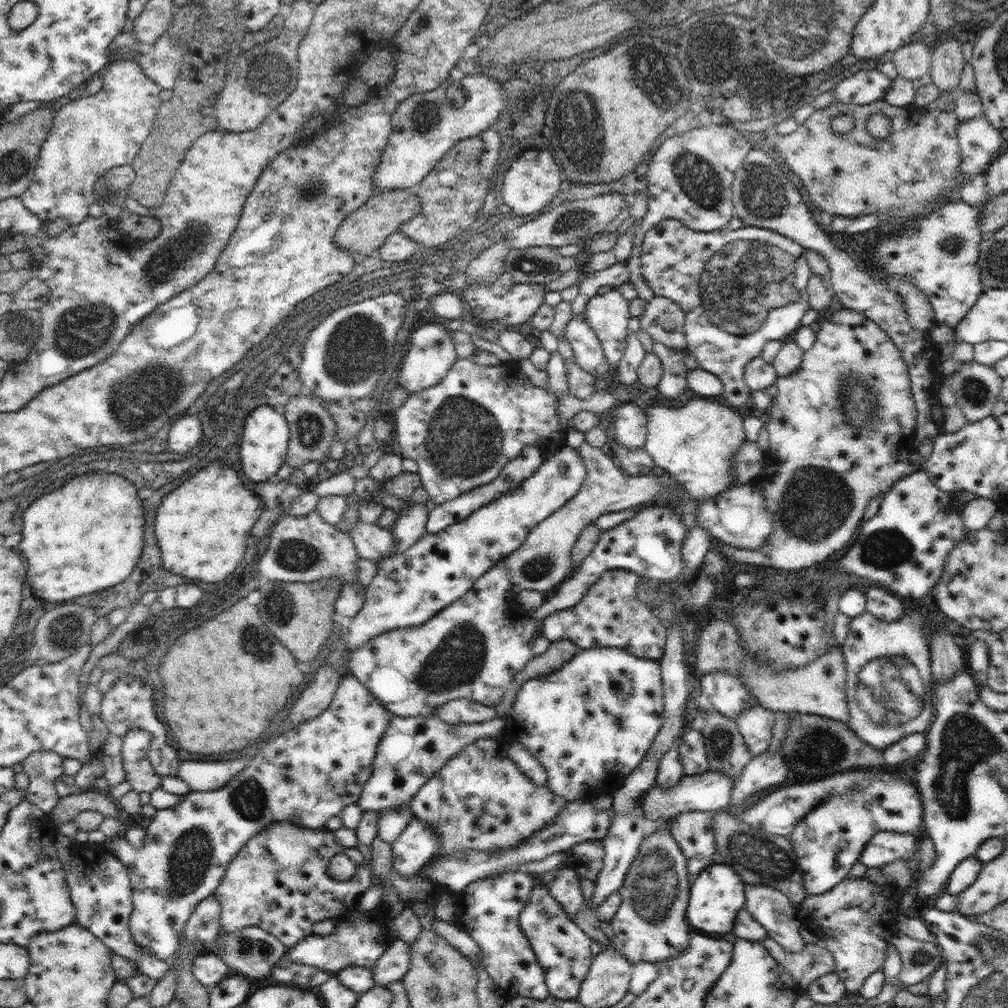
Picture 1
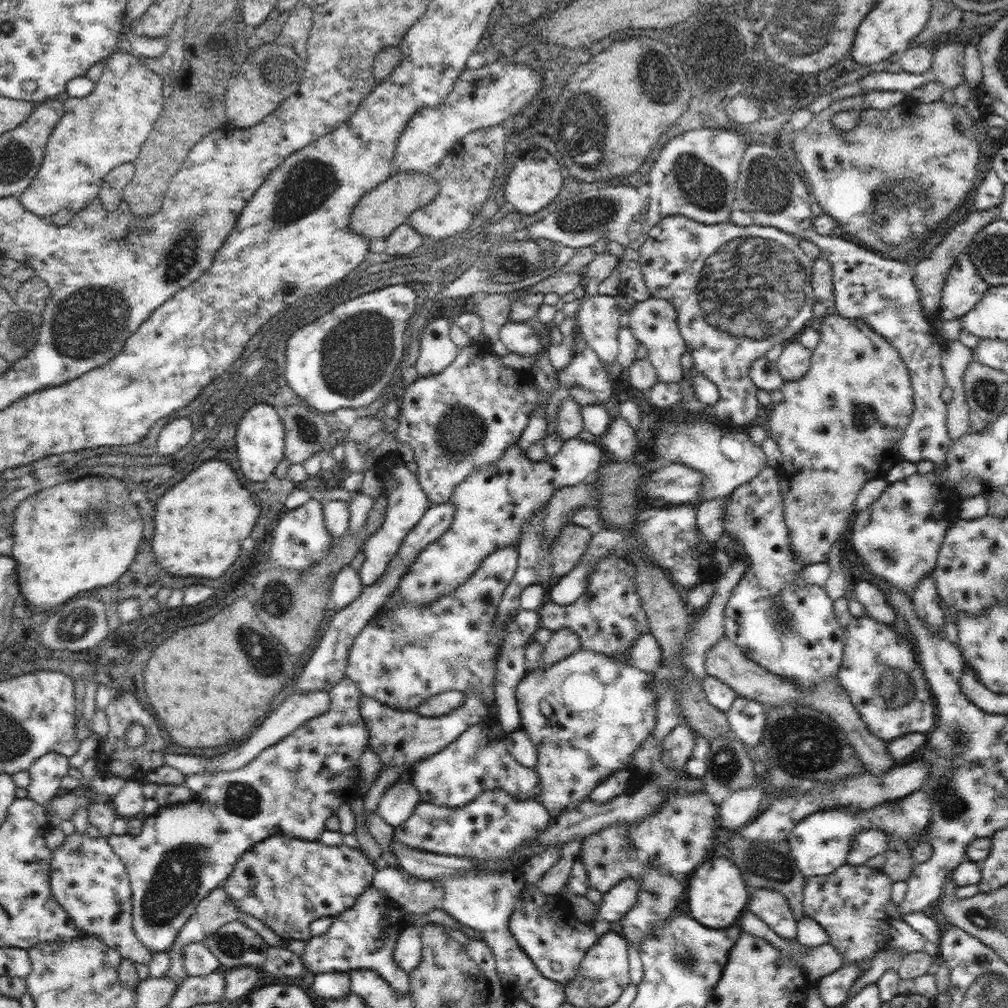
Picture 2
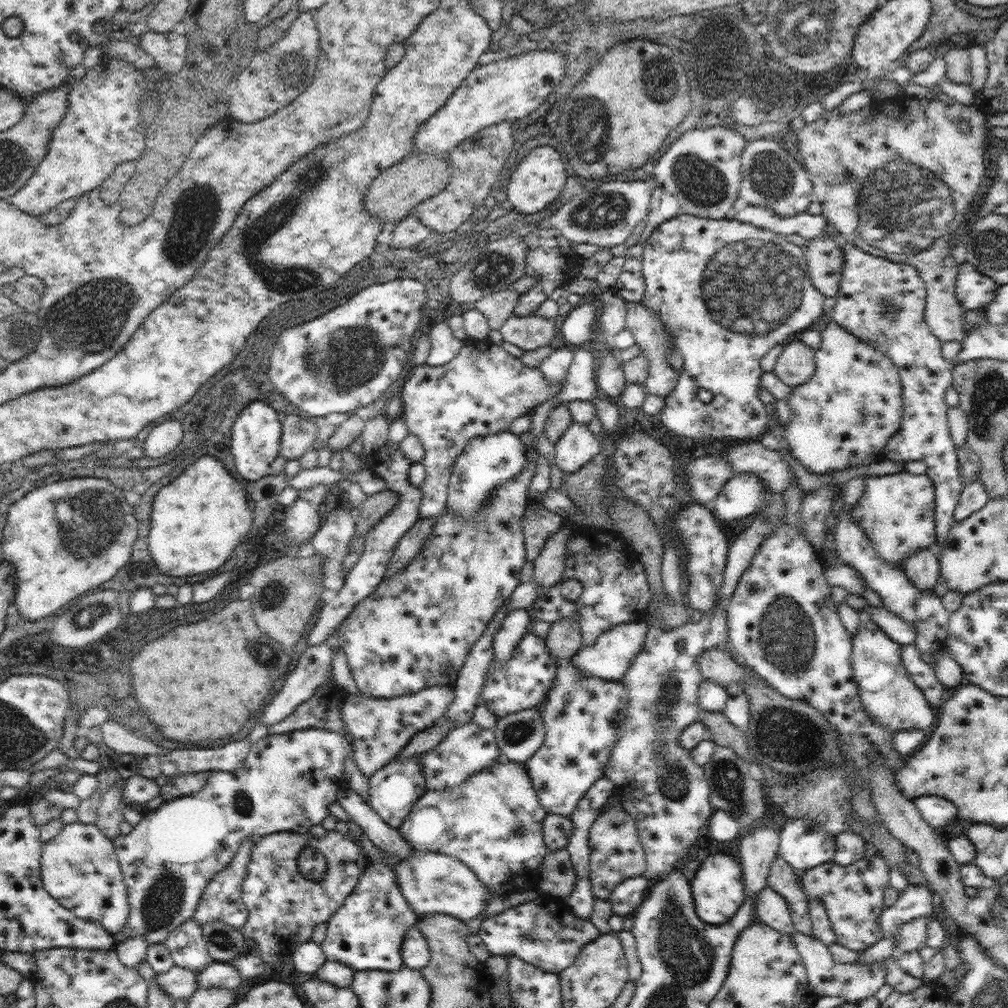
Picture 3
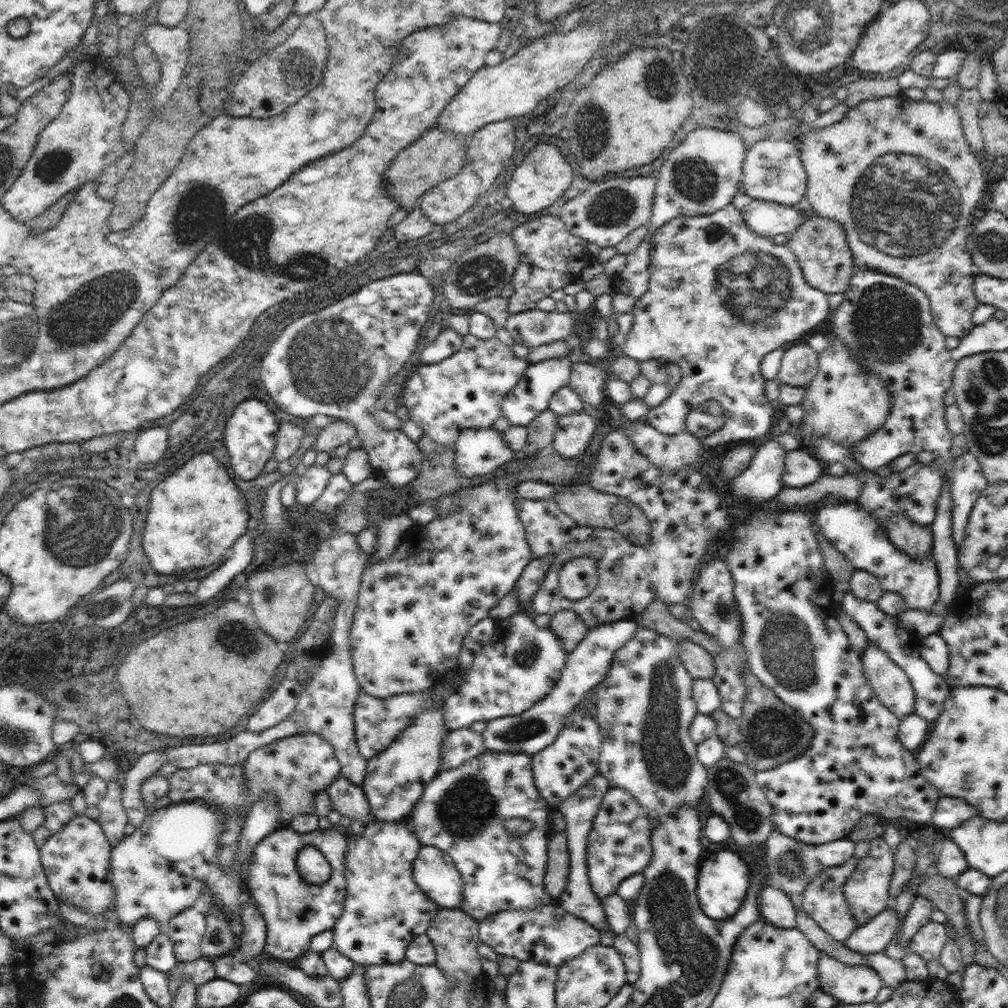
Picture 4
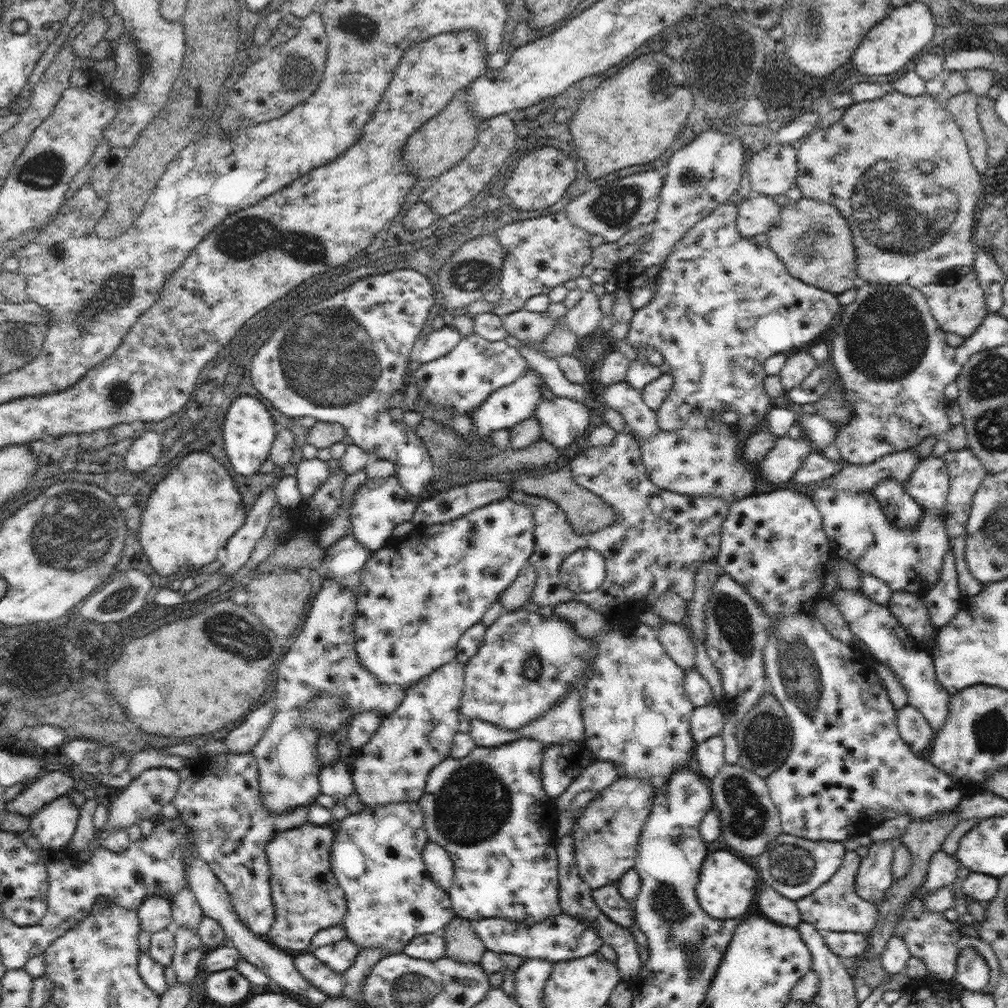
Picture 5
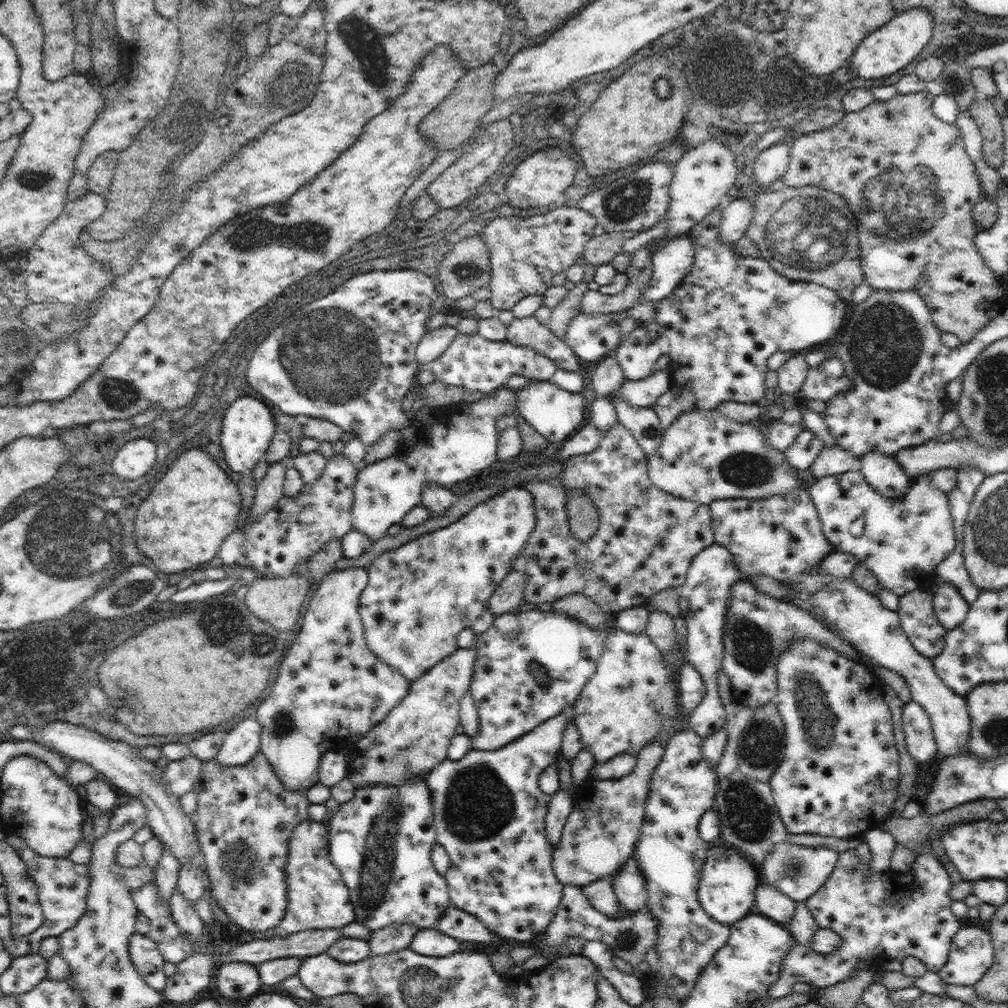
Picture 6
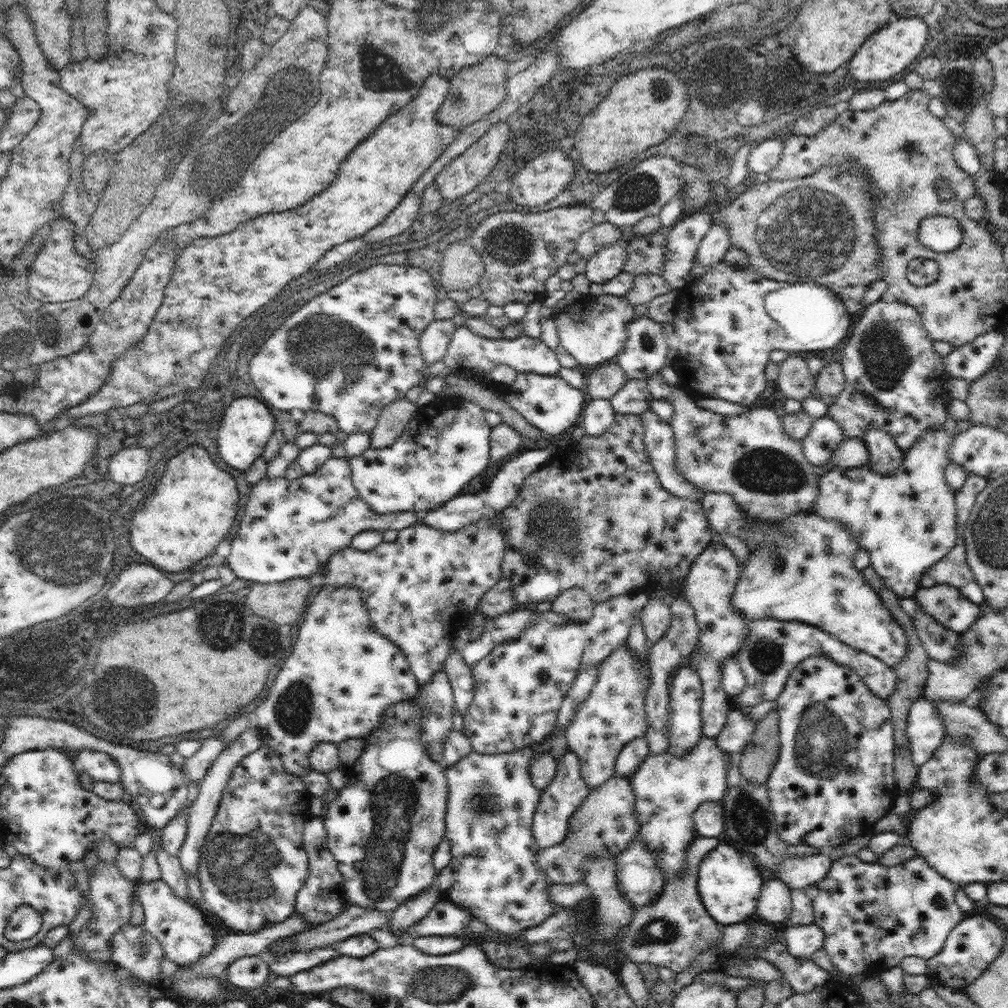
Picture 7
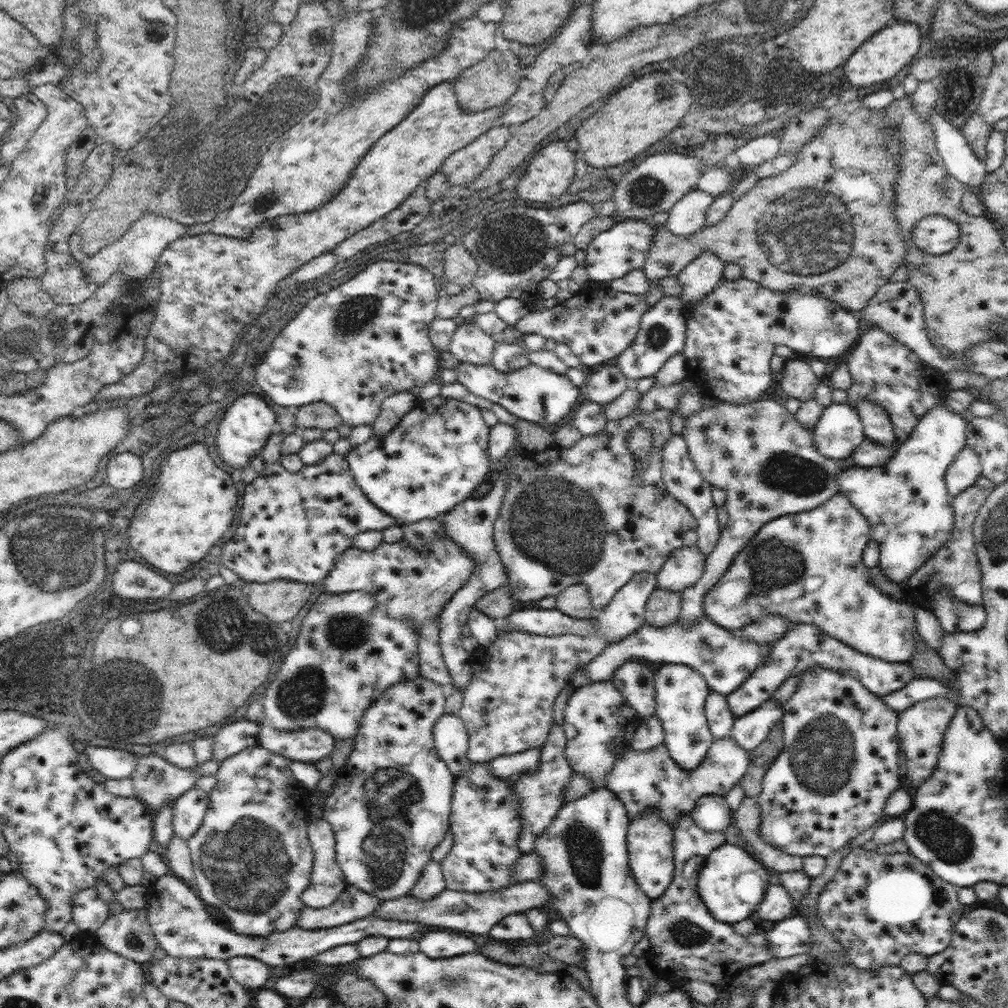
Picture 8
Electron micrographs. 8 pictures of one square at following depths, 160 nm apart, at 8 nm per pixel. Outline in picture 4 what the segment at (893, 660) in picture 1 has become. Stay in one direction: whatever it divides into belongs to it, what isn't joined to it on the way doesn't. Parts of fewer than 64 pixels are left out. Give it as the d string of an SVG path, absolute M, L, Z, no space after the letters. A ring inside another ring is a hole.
M872 643L860 653L867 683L878 700L899 720L915 712L912 683L888 653Z

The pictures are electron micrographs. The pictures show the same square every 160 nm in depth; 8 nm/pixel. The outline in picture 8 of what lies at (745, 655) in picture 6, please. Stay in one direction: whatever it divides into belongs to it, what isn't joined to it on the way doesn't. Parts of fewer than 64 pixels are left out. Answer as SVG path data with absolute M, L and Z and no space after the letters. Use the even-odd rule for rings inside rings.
M794 623L771 646L769 653L764 657L764 662L754 670L754 674L748 677L734 692L726 695L727 704L734 717L748 714L770 699L783 682L814 668L814 666L857 678L877 697L886 696L904 688L914 678L914 669L912 669L910 662L885 662L878 657L858 652L855 648L826 634L815 624Z

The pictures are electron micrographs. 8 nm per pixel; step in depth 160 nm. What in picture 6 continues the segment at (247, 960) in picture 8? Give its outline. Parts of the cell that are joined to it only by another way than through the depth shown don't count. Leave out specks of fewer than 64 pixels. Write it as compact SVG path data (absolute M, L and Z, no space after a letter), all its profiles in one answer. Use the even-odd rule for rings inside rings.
M249 962L222 963L214 980L217 992L226 998L246 998L258 992L258 988L262 986L257 965Z

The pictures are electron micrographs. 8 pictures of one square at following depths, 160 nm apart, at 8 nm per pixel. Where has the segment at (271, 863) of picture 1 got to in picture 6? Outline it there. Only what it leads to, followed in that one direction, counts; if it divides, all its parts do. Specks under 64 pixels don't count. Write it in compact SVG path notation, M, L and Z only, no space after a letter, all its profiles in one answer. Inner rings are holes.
M305 820L295 826L287 852L287 907L284 918L275 926L275 934L290 936L303 930L342 928L355 921L354 905L340 871L330 858L326 821Z

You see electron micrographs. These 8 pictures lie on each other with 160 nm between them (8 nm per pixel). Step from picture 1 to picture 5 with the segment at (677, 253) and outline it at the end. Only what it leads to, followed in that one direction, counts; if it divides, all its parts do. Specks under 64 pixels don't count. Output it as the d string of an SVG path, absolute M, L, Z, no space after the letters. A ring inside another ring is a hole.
M727 202L717 209L714 209L708 216L705 216L700 222L690 227L682 238L679 238L674 246L671 248L670 254L663 262L659 275L657 276L657 289L650 302L643 307L639 307L634 311L634 316L630 321L629 333L627 336L628 343L632 349L638 349L642 345L652 346L652 351L658 351L663 355L663 360L670 365L669 373L673 376L673 387L669 395L664 399L656 413L656 422L660 431L672 432L673 430L680 430L686 426L688 418L693 414L694 407L709 407L710 400L713 398L719 399L724 403L729 404L738 414L741 414L740 420L732 428L739 430L743 429L747 432L754 430L754 426L760 422L767 412L774 406L772 398L768 396L764 386L764 379L766 373L763 367L764 361L768 360L771 356L780 352L791 353L792 348L800 348L800 346L808 346L812 340L817 340L818 336L828 328L834 314L842 310L842 306L838 303L836 294L830 291L822 290L817 286L812 286L802 282L802 279L794 278L794 275L789 273L787 266L778 258L778 255L764 242L753 242L751 237L745 237L740 234L737 227L738 218L737 203Z

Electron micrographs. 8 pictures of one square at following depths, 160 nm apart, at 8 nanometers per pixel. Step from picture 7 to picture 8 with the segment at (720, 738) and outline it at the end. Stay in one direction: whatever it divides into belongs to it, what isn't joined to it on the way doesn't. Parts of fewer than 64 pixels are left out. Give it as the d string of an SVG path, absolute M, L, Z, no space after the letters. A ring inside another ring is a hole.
M770 698L754 711L735 717L730 736L750 752L768 738L773 726L781 722L782 713L783 704Z

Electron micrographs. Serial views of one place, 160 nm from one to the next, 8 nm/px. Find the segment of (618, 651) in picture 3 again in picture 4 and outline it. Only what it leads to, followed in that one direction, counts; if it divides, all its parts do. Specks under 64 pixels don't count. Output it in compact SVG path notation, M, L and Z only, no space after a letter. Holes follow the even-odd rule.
M622 619L589 630L578 646L567 654L566 666L556 686L540 702L522 714L495 718L487 722L486 729L482 732L487 750L533 755L550 746L557 738L566 717L584 695L608 677L614 654L635 635L637 627L635 619Z

